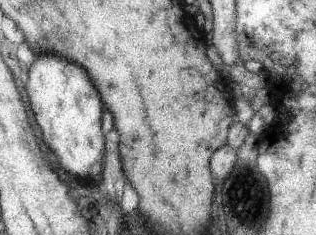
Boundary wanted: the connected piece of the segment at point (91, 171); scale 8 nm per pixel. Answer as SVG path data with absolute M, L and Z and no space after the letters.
M33 53L33 61L28 66L25 89L29 105L39 129L41 139L51 149L59 165L77 181L83 183L101 182L101 161L103 151L103 131L101 131L101 101L93 91L85 71L79 65L53 57L47 53Z

